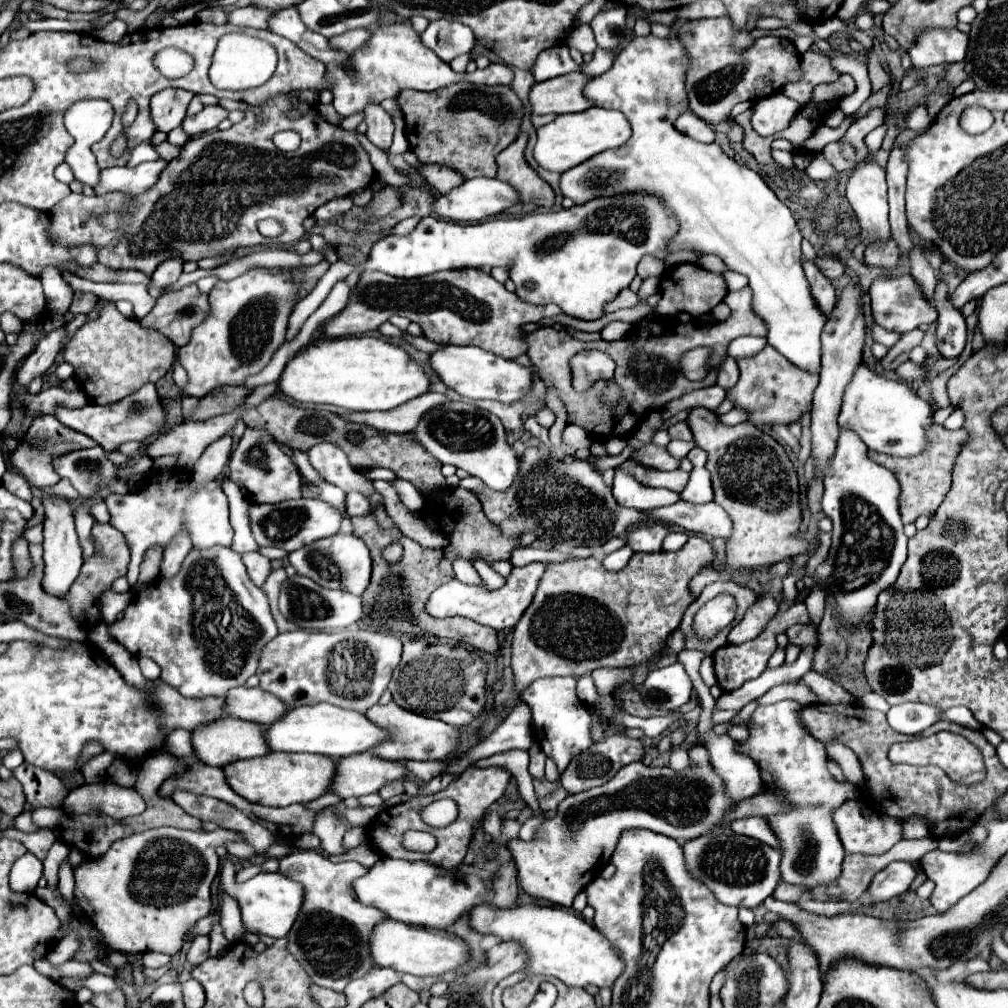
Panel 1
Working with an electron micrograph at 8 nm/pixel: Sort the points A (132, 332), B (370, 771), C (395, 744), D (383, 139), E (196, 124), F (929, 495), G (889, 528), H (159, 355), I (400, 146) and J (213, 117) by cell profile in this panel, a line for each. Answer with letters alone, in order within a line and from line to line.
A H
B
C
D
E J
F
G
I

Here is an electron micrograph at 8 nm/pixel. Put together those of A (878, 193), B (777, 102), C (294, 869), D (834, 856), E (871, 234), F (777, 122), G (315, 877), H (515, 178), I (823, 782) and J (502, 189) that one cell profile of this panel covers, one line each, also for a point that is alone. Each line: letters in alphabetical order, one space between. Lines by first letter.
A E
B F
C G
D I
H
J

